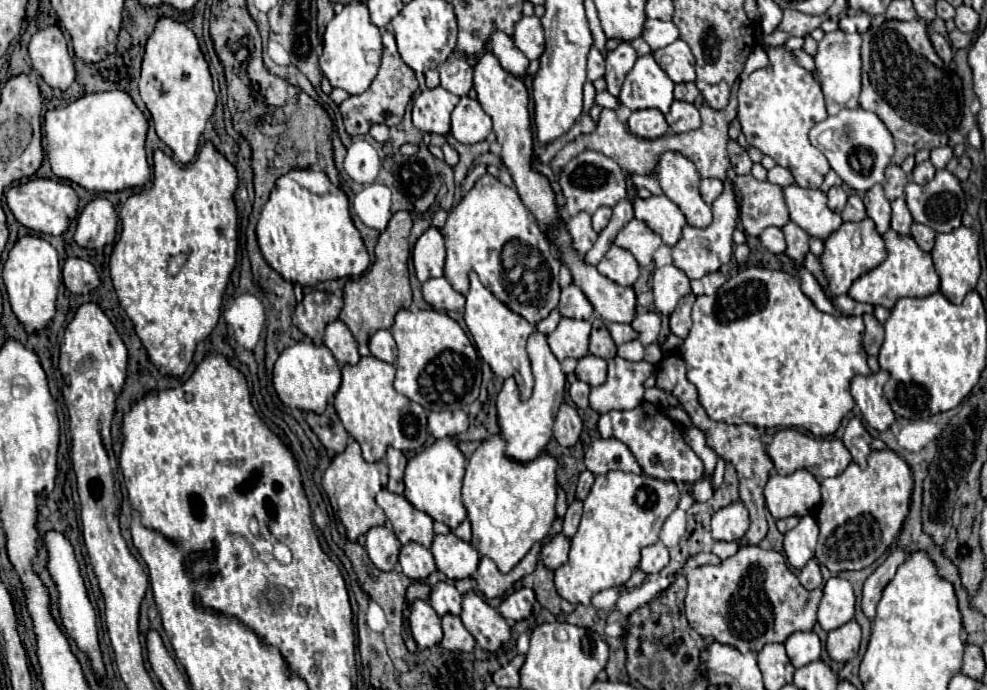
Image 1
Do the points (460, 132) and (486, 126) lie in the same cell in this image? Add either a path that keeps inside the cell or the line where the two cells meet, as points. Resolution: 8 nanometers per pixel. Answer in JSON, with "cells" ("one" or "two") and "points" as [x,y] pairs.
{"cells":"one","points":[[471,134]]}

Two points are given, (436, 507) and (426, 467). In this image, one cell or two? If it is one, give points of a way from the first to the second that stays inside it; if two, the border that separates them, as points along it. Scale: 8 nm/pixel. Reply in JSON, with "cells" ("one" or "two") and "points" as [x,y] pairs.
{"cells":"one","points":[[430,486]]}

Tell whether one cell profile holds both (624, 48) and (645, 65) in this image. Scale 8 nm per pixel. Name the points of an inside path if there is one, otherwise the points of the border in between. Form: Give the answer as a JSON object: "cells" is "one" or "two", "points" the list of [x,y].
{"cells":"two","points":[[618,97],[620,95],[620,90],[623,86],[626,74],[628,74],[628,72],[634,67],[634,64],[636,63],[638,56]]}

